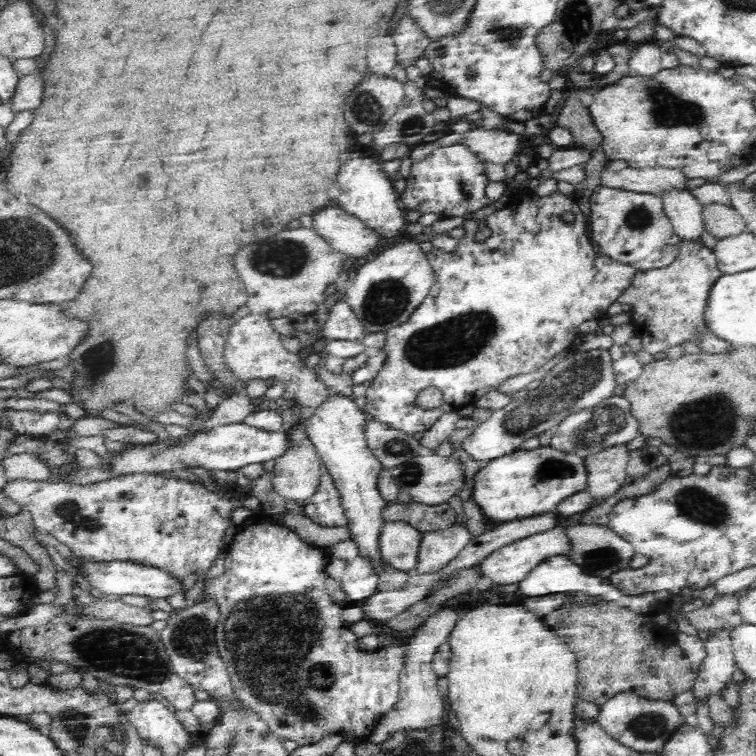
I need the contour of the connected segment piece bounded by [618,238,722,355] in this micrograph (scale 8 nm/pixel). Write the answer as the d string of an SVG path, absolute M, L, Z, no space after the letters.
M684 238L678 256L664 268L637 271L632 284L618 297L621 304L630 304L634 334L641 338L643 350L655 355L670 352L675 346L694 341L696 328L708 328L704 322L704 306L708 292L720 277L716 255L701 238Z

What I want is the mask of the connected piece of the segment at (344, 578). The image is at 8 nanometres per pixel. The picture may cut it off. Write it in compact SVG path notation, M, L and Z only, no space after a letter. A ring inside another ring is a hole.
M358 555L346 562L340 579L351 603L361 603L378 591L378 577L371 560Z

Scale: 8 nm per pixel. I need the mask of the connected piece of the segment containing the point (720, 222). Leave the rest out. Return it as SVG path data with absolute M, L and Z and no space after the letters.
M727 204L702 205L703 227L714 238L726 238L743 233L747 226L737 210Z

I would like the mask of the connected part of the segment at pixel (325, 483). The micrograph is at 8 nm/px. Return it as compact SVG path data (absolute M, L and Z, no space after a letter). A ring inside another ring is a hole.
M322 473L316 494L301 508L303 514L321 526L347 526L348 518L344 514L343 499L332 475Z

